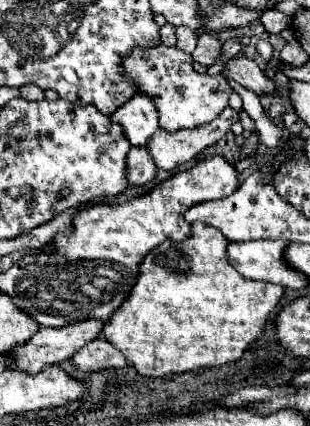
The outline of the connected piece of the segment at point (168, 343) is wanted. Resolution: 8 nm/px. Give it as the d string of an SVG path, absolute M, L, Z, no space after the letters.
M193 223L193 231L191 235L181 241L181 243L173 243L173 241L165 241L161 245L157 245L153 251L149 251L149 255L145 255L145 259L141 261L141 267L139 267L139 275L137 275L137 283L133 285L131 293L127 295L125 303L121 303L121 307L115 311L115 315L111 315L107 321L105 321L105 327L101 331L101 337L105 341L109 341L113 347L117 347L119 351L123 351L127 363L131 367L135 367L135 371L143 377L163 377L163 375L171 375L171 373L185 373L185 371L191 371L191 369L199 369L199 367L219 367L219 365L225 365L229 361L237 361L245 347L249 347L261 333L263 333L263 325L269 317L269 313L275 309L275 305L279 303L279 299L283 297L283 287L281 285L269 285L265 281L249 281L245 277L241 277L231 265L229 265L229 259L227 259L227 241L225 237L221 235L221 231L217 231L215 227L209 227L207 223Z

